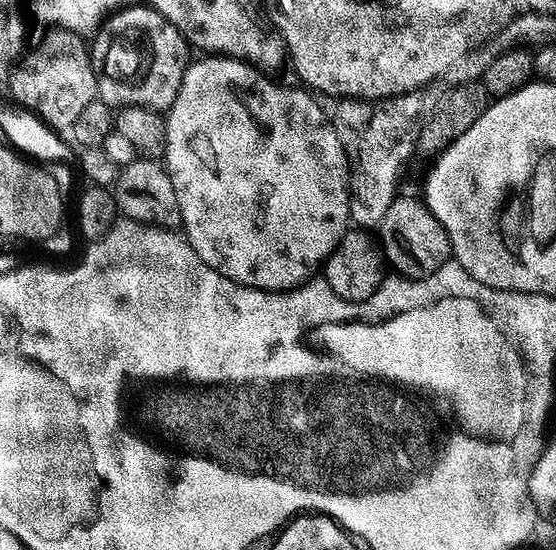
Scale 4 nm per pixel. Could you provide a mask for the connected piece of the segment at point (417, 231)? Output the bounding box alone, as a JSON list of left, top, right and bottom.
[378,196,452,280]

